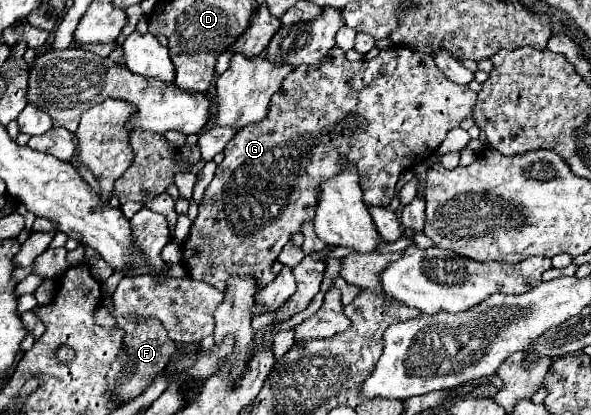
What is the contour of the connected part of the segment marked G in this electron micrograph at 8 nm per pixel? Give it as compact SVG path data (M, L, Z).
M391 45L389 49L381 51L377 57L373 59L359 59L359 61L349 61L345 57L345 53L339 47L333 47L321 61L319 69L313 69L309 65L299 65L295 67L285 81L281 83L281 89L271 97L271 107L269 113L263 121L249 125L247 129L241 129L225 147L225 159L221 165L217 165L215 177L209 183L209 187L205 189L205 195L199 203L199 215L193 219L191 229L187 239L181 245L181 263L187 269L187 275L199 281L209 281L213 287L217 287L219 291L227 289L227 279L229 277L253 277L257 281L257 291L261 291L265 285L269 285L269 281L275 277L271 273L271 265L273 261L279 257L281 247L285 247L287 241L293 239L293 235L301 233L301 225L305 225L305 221L313 221L313 211L317 209L317 197L319 197L319 189L325 181L329 181L331 177L335 177L337 173L341 173L341 169L345 165L355 165L357 173L361 175L361 189L363 189L363 201L365 205L383 205L387 207L395 195L395 185L399 181L399 175L407 169L407 167L417 167L423 157L429 159L441 145L441 141L447 137L447 133L453 127L459 127L461 121L465 119L473 119L473 105L477 103L477 93L471 91L467 85L459 85L449 81L439 67L435 65L433 57L427 53L417 53L409 47L399 47L399 45Z

